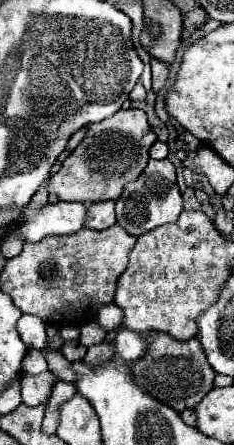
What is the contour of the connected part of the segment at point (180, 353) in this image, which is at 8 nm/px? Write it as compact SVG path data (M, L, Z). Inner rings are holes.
M147 332L143 334L143 338L147 342L147 350L137 362L133 362L131 370L137 386L145 390L145 394L163 404L169 404L177 412L183 412L185 408L195 408L201 398L213 388L215 378L215 370L209 366L199 340L191 338L187 342L181 342L163 332Z

